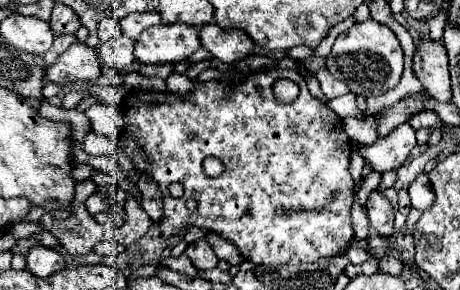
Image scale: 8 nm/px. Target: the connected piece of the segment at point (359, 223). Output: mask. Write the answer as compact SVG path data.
M357 192L354 193L354 201L351 209L352 227L354 230L353 242L358 242L368 237L369 221L364 208L359 204Z

